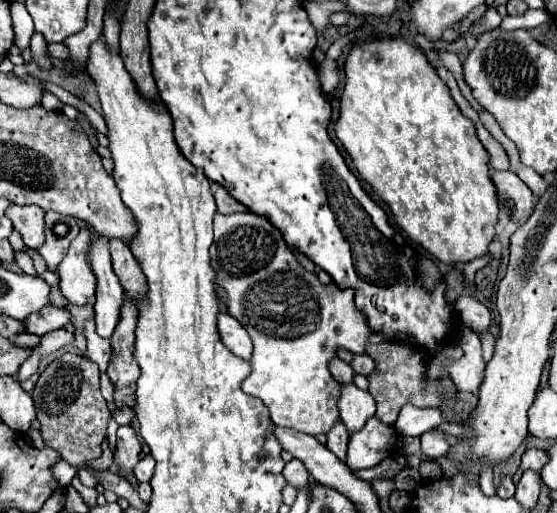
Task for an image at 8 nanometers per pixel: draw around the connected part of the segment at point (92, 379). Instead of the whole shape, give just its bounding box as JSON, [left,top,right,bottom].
[32,354,110,468]

